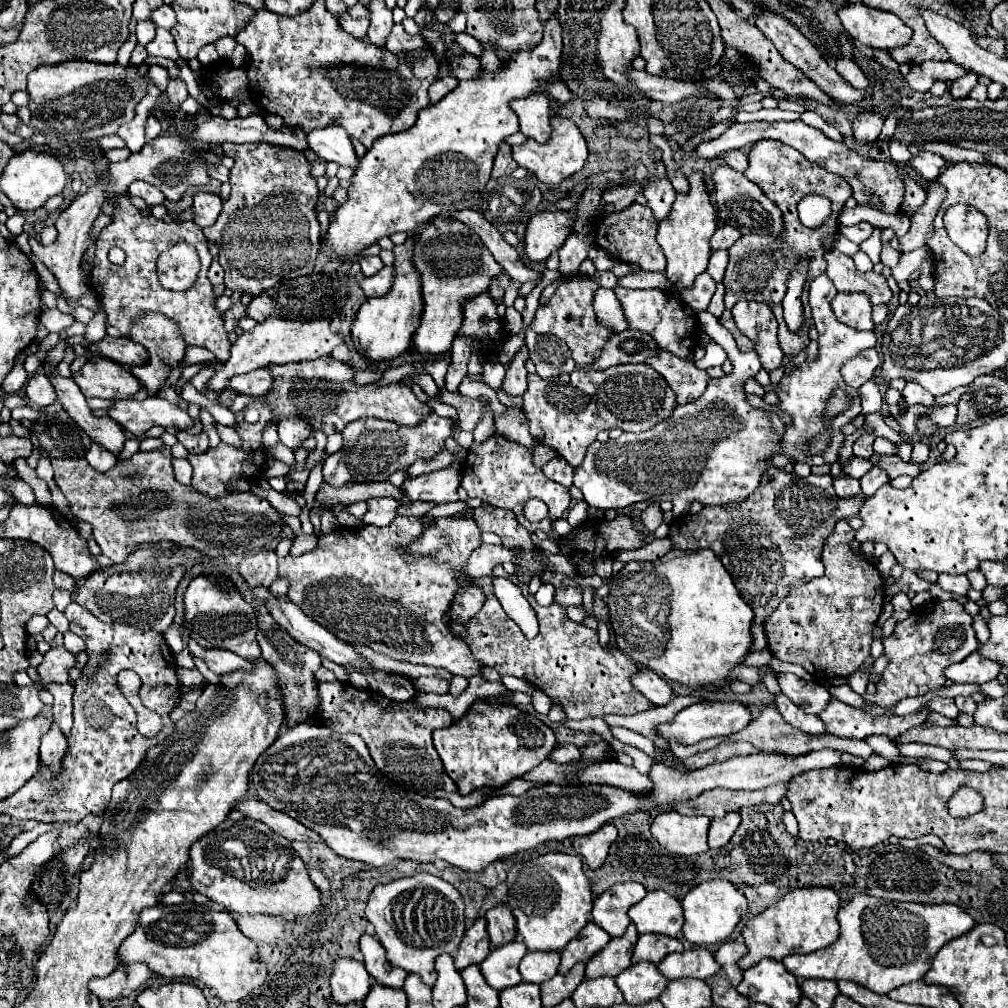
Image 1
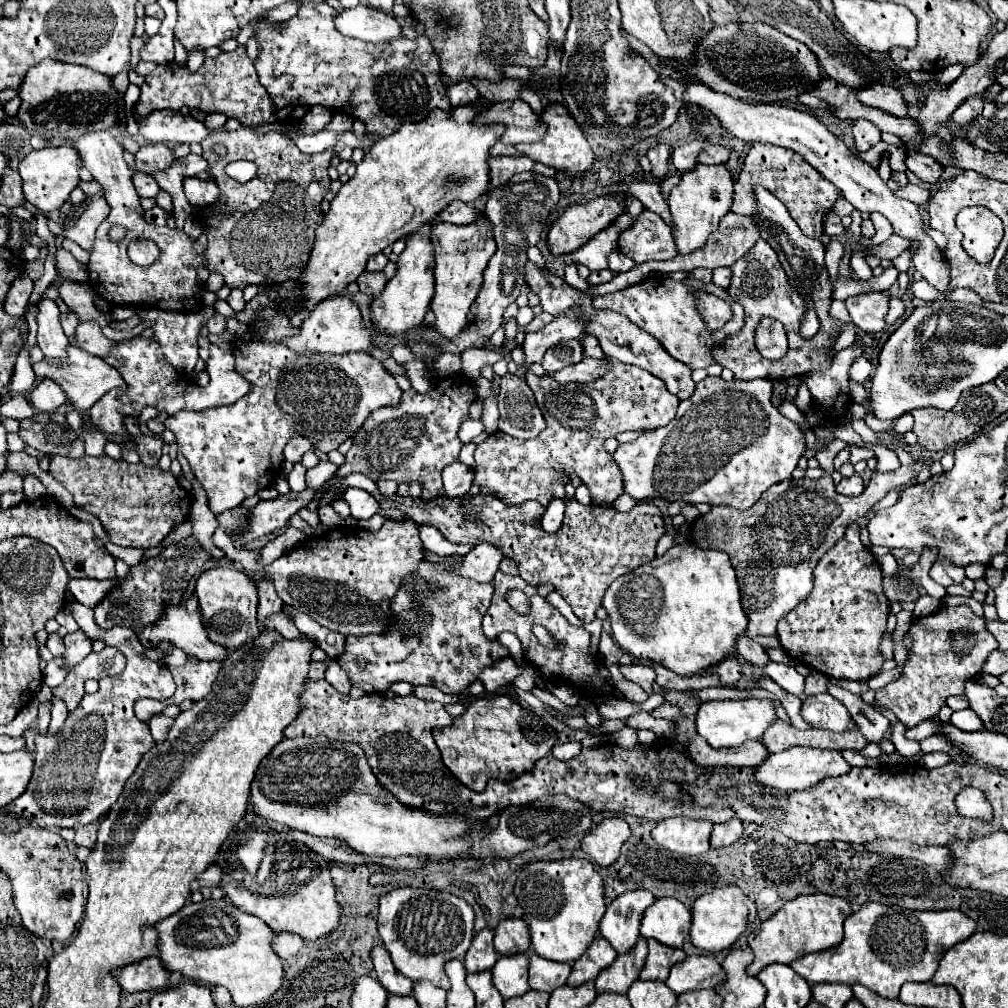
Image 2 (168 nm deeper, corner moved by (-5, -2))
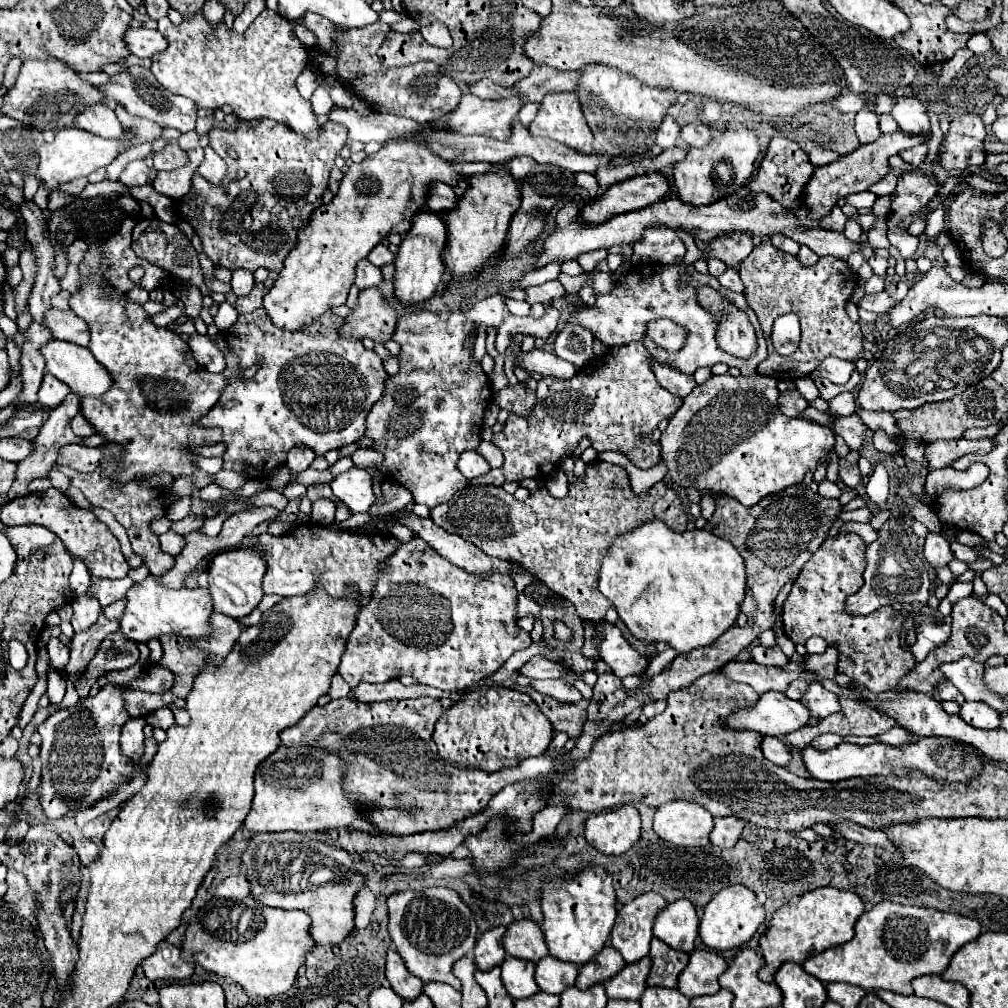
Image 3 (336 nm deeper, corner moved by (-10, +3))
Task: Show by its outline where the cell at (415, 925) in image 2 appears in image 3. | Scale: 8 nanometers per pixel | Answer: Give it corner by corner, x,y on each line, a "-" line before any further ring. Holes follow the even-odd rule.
446,887
402,891
388,897
388,911
388,931
408,971
424,983
442,981
460,991
460,979
454,977
452,965
468,955
476,943
476,923
460,895

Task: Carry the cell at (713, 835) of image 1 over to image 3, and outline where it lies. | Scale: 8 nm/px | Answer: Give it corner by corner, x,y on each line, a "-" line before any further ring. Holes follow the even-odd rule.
716,817
714,829
710,833
710,843
718,847
734,847
746,821
738,817

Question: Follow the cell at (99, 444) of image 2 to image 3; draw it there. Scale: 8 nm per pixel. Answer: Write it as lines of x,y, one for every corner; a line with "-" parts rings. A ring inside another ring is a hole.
76,415
76,417
72,417
72,421
70,421
72,425
72,431
78,435
78,437
90,437
90,435
94,435
94,429
90,427
90,423
84,419
84,415

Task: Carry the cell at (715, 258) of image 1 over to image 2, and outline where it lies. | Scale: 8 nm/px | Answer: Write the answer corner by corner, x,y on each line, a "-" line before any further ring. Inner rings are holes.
715,268
713,270
713,284
727,288
729,280
731,280
731,268

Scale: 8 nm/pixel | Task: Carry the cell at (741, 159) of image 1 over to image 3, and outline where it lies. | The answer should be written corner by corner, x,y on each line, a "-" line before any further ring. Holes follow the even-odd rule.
688,123
680,129
680,143
690,147
704,147
712,139
712,131
702,123

